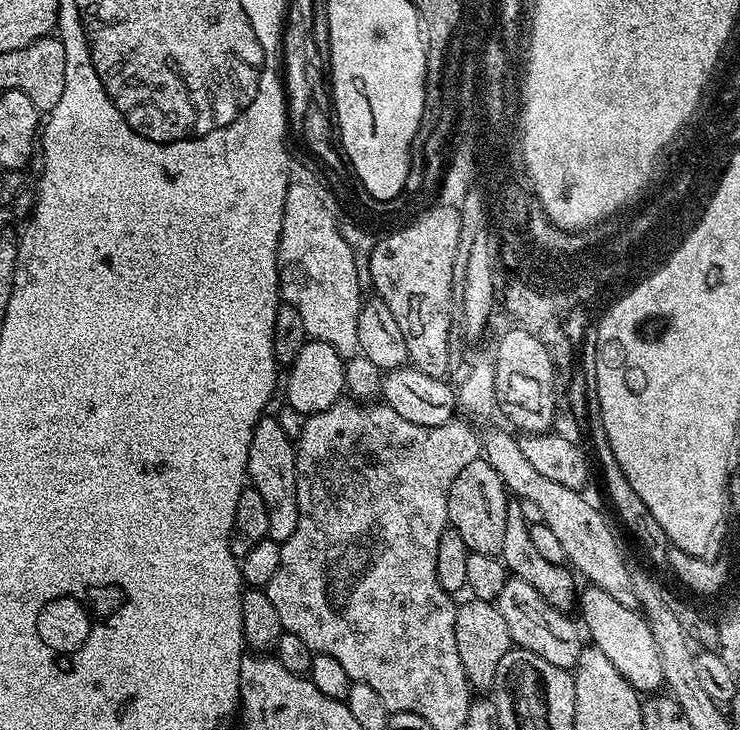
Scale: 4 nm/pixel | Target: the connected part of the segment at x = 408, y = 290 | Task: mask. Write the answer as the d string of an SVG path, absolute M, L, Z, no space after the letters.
M442 209L436 212L431 212L431 215L426 215L424 220L420 221L420 224L416 224L415 228L409 228L408 231L401 232L398 236L393 236L390 240L385 240L384 244L380 245L380 248L374 246L373 256L369 260L369 270L372 275L372 285L375 295L386 302L386 306L390 306L391 312L394 314L394 318L398 321L398 326L402 329L402 338L406 338L406 350L408 351L408 358L411 367L422 370L422 374L430 374L431 376L438 376L441 378L449 375L448 361L449 361L449 339L451 322L454 319L454 307L452 305L452 292L451 282L453 281L453 269L455 250L458 243L459 226L456 225L456 218L452 212L448 212L446 209Z

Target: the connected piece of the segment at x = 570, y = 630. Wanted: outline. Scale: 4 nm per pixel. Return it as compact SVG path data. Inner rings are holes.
M512 576L506 582L506 586L502 586L502 594L494 603L500 609L502 618L506 618L506 626L510 626L512 643L515 647L530 650L530 654L538 654L538 658L546 658L550 666L575 669L582 647L581 629L578 624L576 629L575 622L568 617L568 614L550 606L546 598L542 598L542 594L538 594L538 590L530 586L530 582Z

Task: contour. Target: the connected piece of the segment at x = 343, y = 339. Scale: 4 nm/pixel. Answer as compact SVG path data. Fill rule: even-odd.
M296 185L296 188L289 192L288 213L284 226L283 251L276 256L283 303L298 310L298 315L306 325L308 337L326 342L326 346L334 346L334 350L338 350L345 358L353 355L358 349L358 314L362 303L362 289L358 282L358 271L352 265L354 259L349 256L343 240L336 235L332 212L329 212L329 203L326 202L324 192L321 192L320 188Z

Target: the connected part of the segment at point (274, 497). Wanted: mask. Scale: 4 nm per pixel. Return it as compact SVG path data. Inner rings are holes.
M265 414L261 416L260 421L256 423L256 428L252 431L252 441L248 447L248 480L250 481L251 487L256 488L258 494L262 496L262 500L266 504L266 513L269 515L269 530L267 537L271 540L277 540L283 542L290 538L290 534L294 534L294 526L298 526L298 498L296 497L296 450L294 447L293 437L288 437L288 432L275 420L271 414Z

